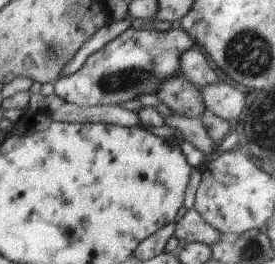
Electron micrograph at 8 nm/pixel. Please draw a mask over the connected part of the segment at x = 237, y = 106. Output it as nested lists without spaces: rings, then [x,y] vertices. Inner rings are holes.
[[[223,81],[202,87],[201,93],[206,109],[228,122],[238,119],[245,109],[246,94]]]

